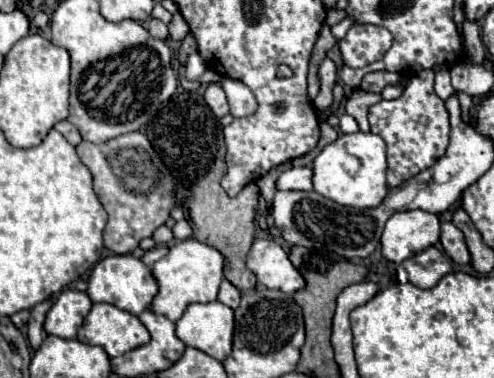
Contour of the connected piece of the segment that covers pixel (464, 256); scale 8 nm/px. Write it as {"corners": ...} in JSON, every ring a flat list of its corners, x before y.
{"corners":[[443,223,441,225,441,245,450,259,459,265,469,263,469,249,465,245,463,233,453,225,453,223]]}

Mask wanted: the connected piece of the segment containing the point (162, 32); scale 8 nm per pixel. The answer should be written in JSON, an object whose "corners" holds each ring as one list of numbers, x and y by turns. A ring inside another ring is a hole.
{"corners":[[151,19,149,21,149,33,157,39,167,39,169,37,169,31,167,31,167,25,159,19]]}

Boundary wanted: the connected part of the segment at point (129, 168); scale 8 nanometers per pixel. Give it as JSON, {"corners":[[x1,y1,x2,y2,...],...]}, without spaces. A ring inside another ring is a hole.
{"corners":[[125,133,107,143,95,145,81,141,77,145,81,163,93,175,93,189,105,207,109,221,103,229,105,249,117,255,129,255,139,247,139,241,151,237,157,227,169,219,169,211,177,207,173,179,169,169,153,151,149,139,143,133]]}

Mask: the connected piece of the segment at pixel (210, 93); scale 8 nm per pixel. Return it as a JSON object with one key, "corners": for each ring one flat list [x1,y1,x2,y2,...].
{"corners":[[211,83,211,85,207,87,207,91,205,91,203,99,205,99,205,103,209,105,209,109,215,113,215,117,217,117,217,119,221,119,223,115,227,115,227,113,229,113,227,97,225,97,225,93,223,93,223,89,221,89,221,85,219,85,219,83]]}

